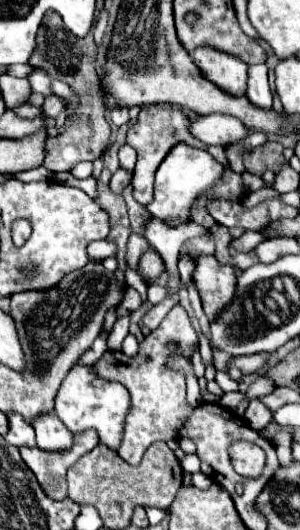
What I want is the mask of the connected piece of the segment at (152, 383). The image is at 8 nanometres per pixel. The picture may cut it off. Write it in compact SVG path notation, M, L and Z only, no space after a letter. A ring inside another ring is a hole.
M176 304L168 312L168 316L162 320L158 330L154 334L146 336L140 342L138 356L130 358L124 352L106 350L102 354L102 358L94 364L94 372L100 378L116 380L122 386L126 386L128 392L132 394L132 412L126 418L124 440L122 440L122 446L120 446L118 454L128 464L138 466L142 456L144 456L144 452L146 452L146 448L152 442L158 442L158 440L166 442L166 440L172 440L172 438L176 438L176 440L190 438L198 448L196 454L198 454L198 458L202 462L202 472L208 478L212 478L216 484L224 486L232 494L234 500L246 500L246 504L254 504L256 496L262 492L262 486L266 486L266 482L270 482L270 478L274 476L274 470L278 470L278 466L280 466L276 450L274 450L270 440L262 438L256 430L246 426L246 422L234 410L222 408L220 404L208 404L208 402L202 402L202 404L198 404L194 408L194 406L190 406L186 402L186 381L184 376L178 374L178 372L168 372L168 368L164 368L164 362L176 350L184 352L186 356L192 356L196 344L198 344L198 336L196 336L194 328L192 328L192 324L188 320L188 314L182 308L182 304ZM168 340L176 340L178 346L174 350L168 350L166 348ZM238 440L248 440L252 444L258 444L266 452L266 468L264 468L264 472L262 472L262 476L258 480L248 480L248 478L242 478L240 474L236 474L236 470L232 466L232 460L228 456L228 448ZM236 484L244 486L242 494L236 494Z

